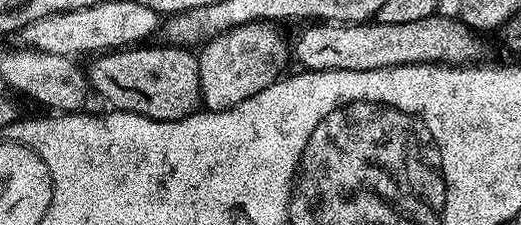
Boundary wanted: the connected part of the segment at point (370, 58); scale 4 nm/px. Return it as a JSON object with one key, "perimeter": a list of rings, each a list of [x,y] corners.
{"perimeter":[[[433,16],[413,23],[386,24],[375,20],[367,22],[313,21],[294,42],[294,58],[309,70],[349,70],[370,72],[387,66],[415,66],[417,62],[437,64],[468,64],[479,52],[477,35],[469,30],[459,17]]]}

